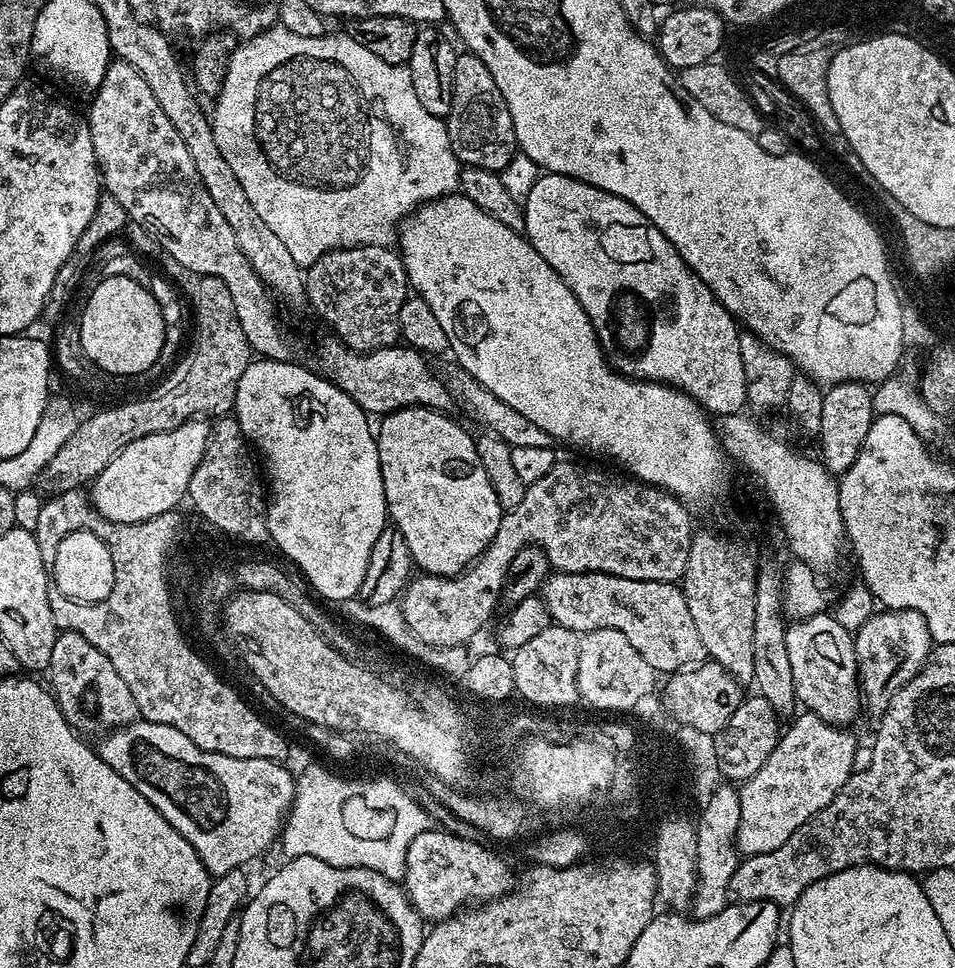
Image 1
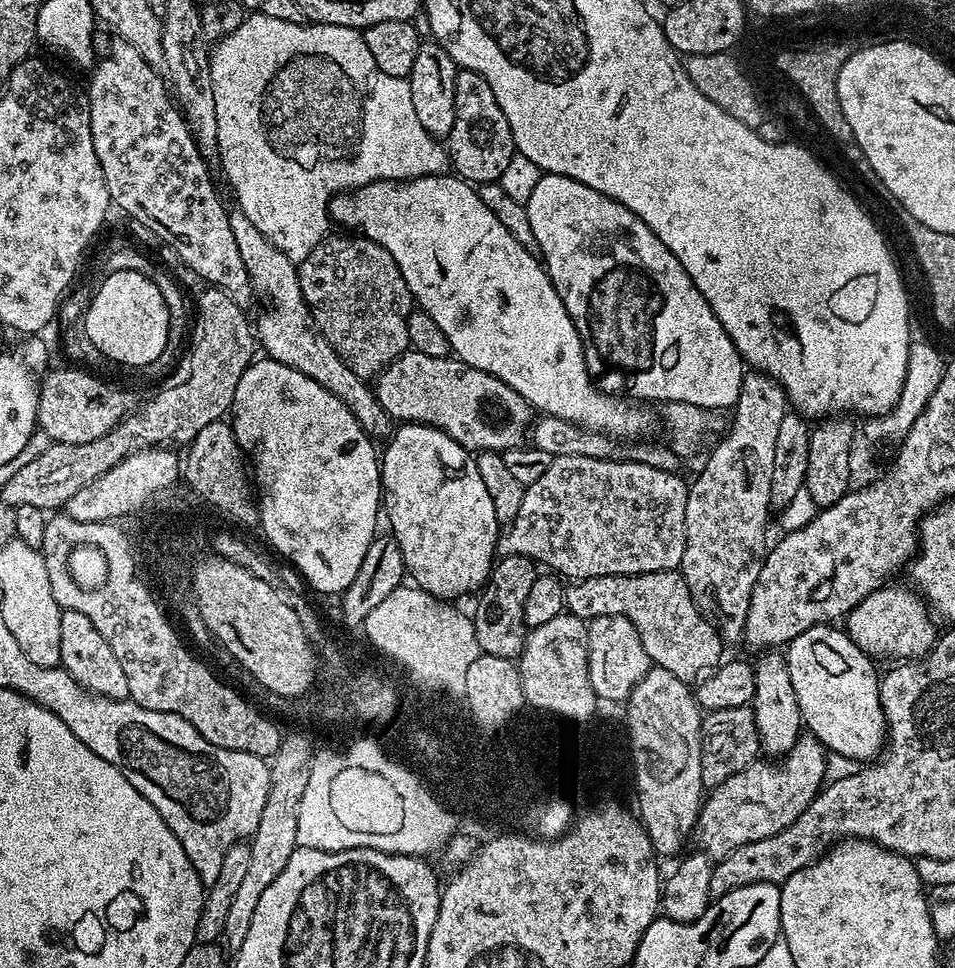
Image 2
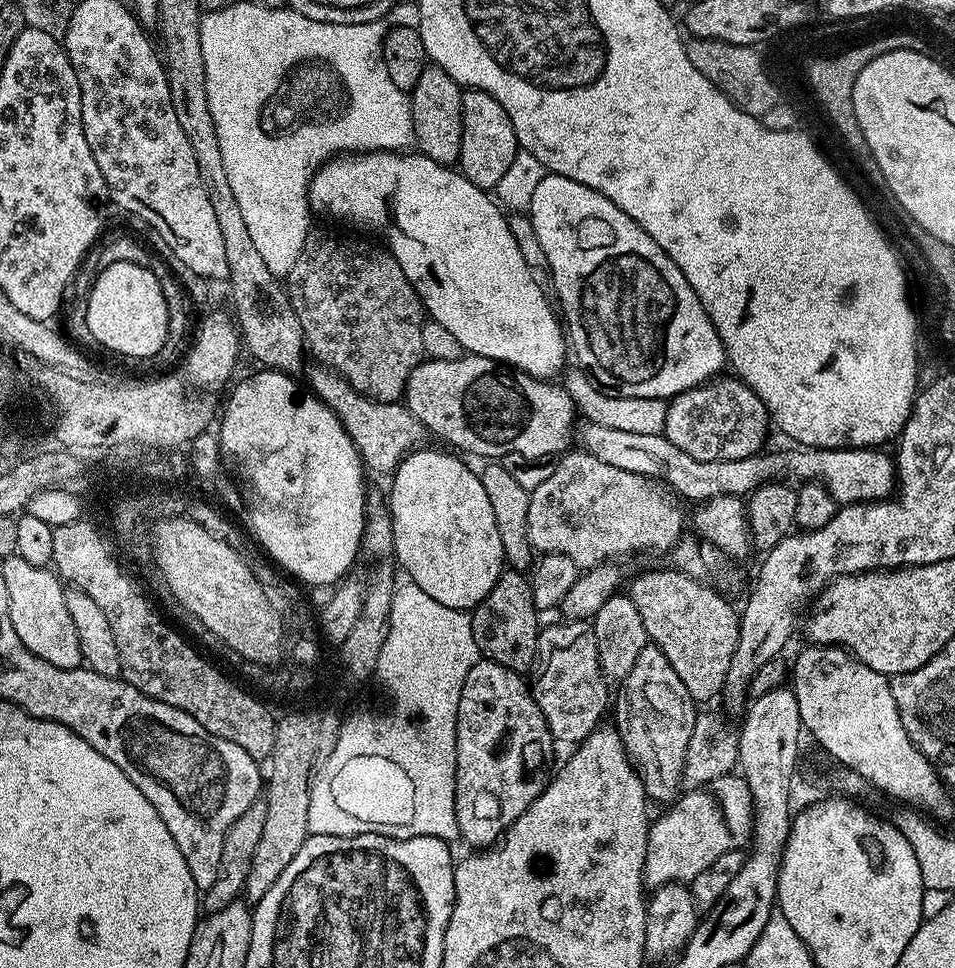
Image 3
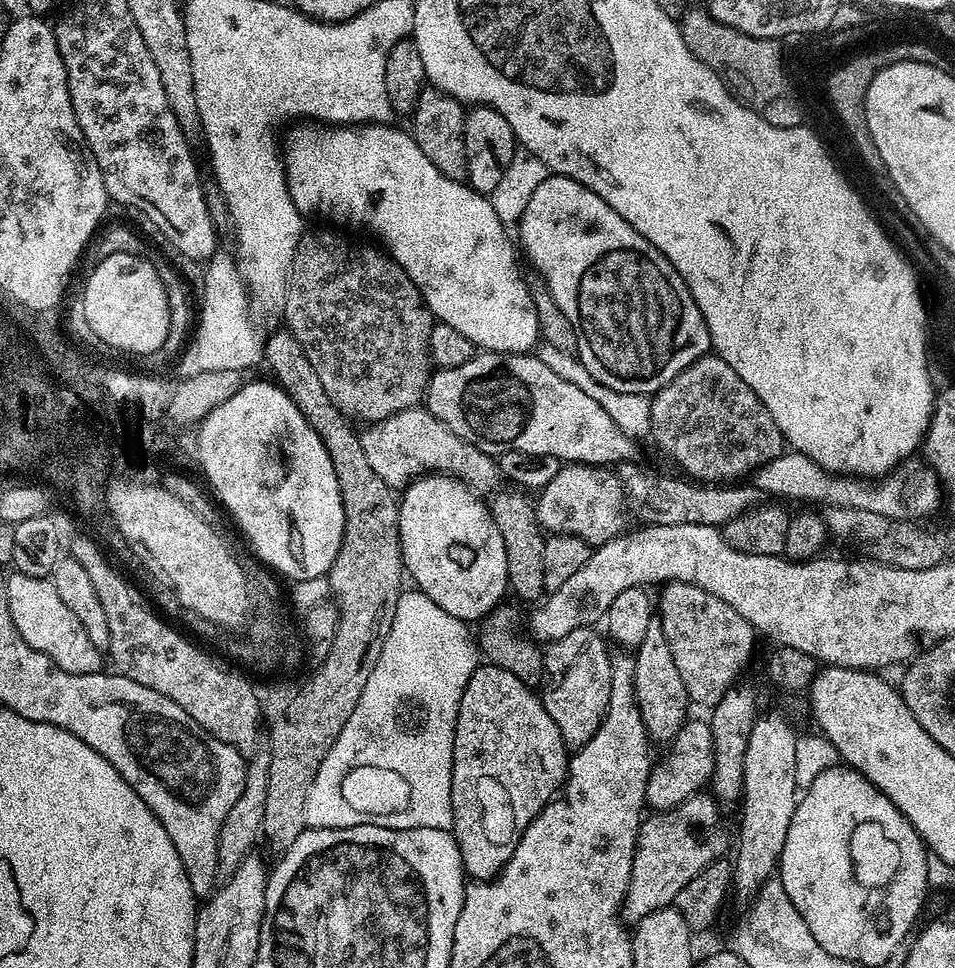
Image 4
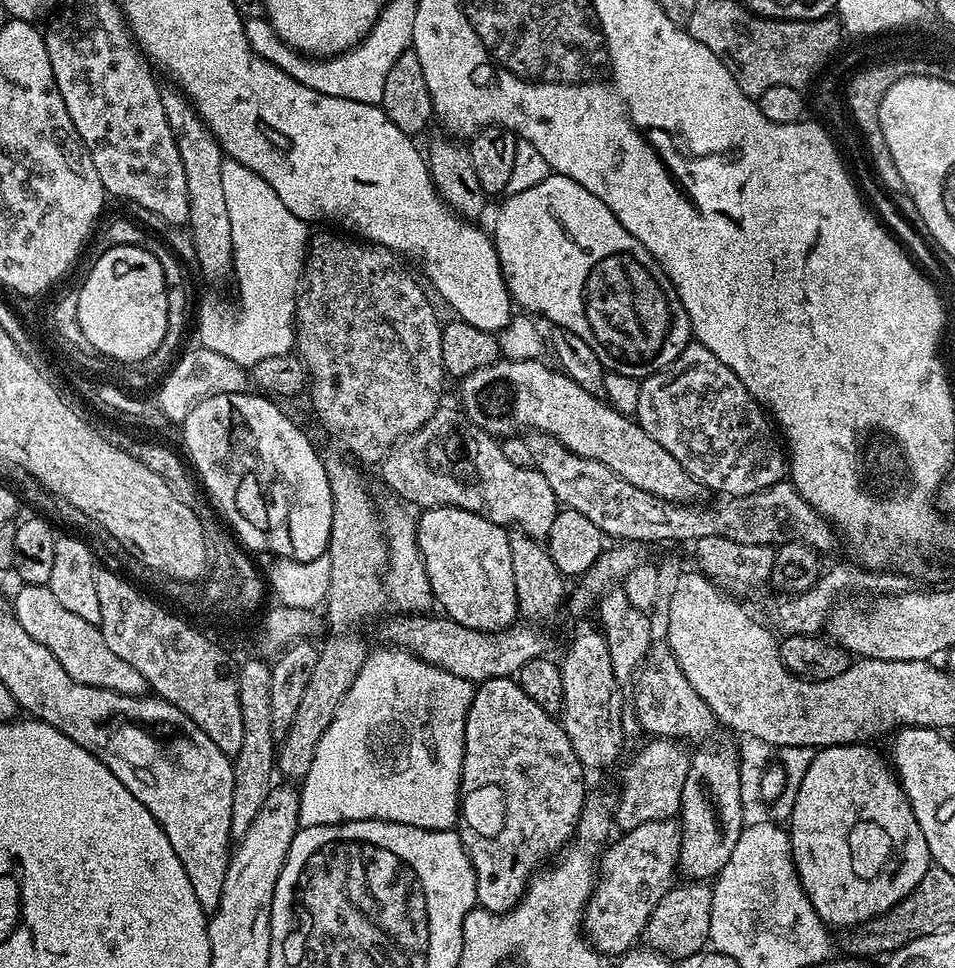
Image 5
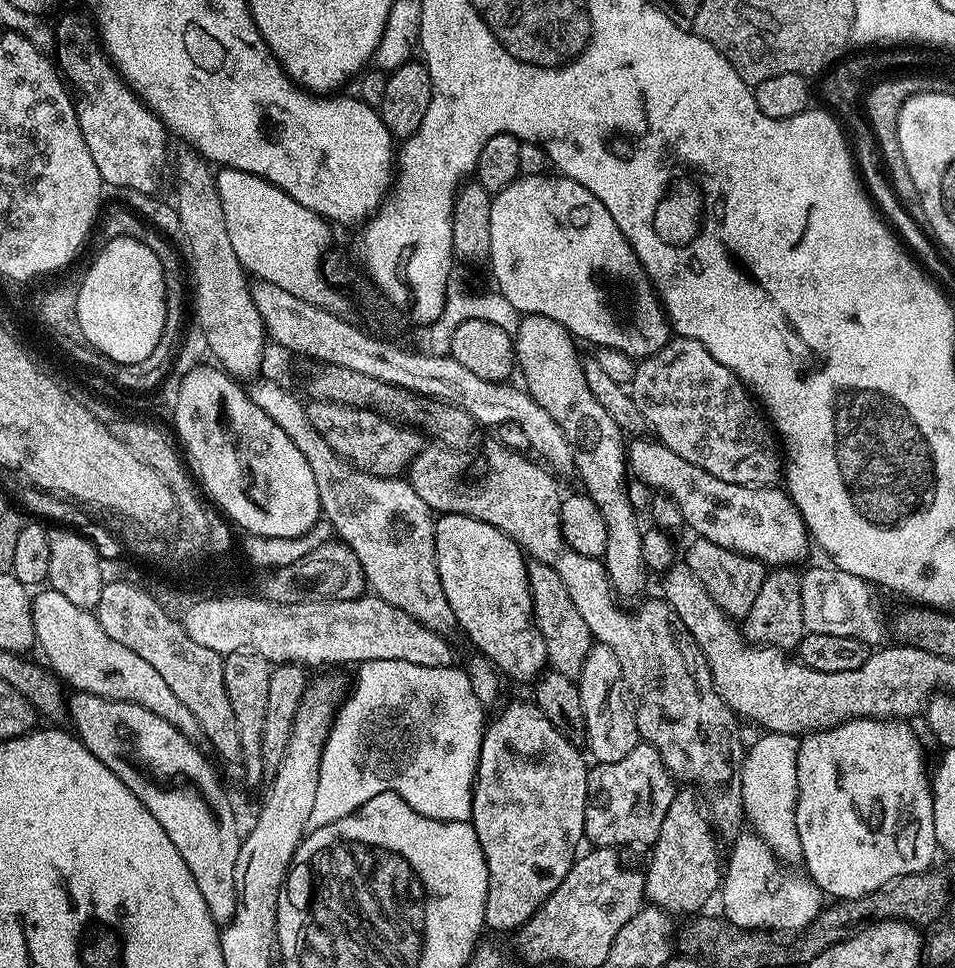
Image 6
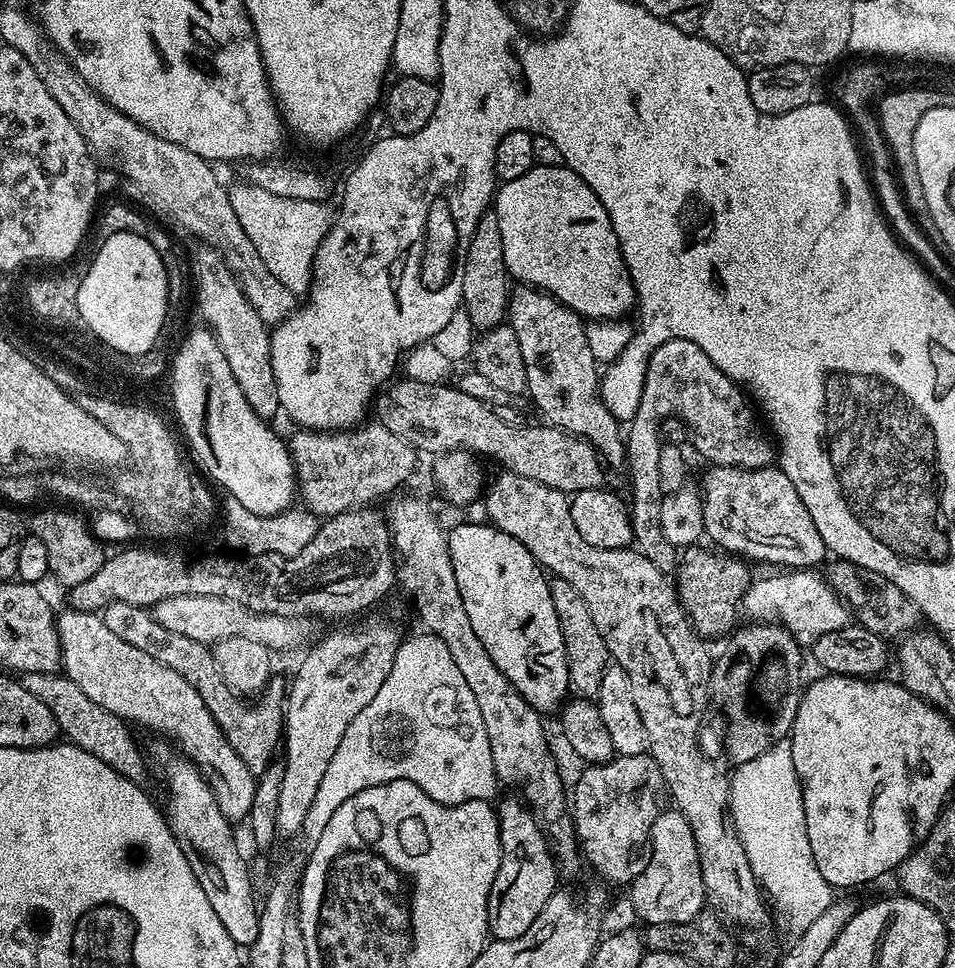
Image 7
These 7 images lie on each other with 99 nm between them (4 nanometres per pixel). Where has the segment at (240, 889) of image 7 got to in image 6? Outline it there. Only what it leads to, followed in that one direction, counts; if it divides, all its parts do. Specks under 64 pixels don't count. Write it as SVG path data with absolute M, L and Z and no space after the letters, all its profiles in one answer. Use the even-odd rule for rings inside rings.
M73 691L71 695L66 700L67 715L72 720L75 735L84 743L86 750L106 765L129 788L134 798L138 798L138 802L142 802L142 806L158 818L162 830L166 830L170 842L174 842L178 854L182 854L182 862L190 866L190 874L194 874L194 882L198 882L198 891L206 901L210 918L214 918L217 926L229 924L236 916L236 859L240 853L242 832L236 829L236 816L220 785L215 766L204 757L203 750L196 745L193 737L182 734L170 726L166 718L158 718L158 714L142 706L121 700L104 700L89 692Z

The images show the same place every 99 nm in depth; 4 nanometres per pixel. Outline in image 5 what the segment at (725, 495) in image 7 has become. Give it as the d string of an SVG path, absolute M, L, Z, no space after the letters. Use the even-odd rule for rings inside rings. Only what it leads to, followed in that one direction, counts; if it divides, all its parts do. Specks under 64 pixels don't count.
M501 358L490 366L482 366L469 376L463 377L459 381L459 407L462 412L464 407L463 415L467 423L497 438L523 433L523 428L528 428L527 430L532 432L544 432L547 436L553 436L555 440L562 442L562 446L566 446L574 454L602 462L611 472L630 482L630 486L638 486L638 490L646 490L659 500L692 502L699 497L696 496L702 492L699 481L683 468L682 463L678 462L670 451L650 438L631 415L619 412L601 397L592 396L586 390L582 390L577 382L572 381L562 371L555 367L547 368L544 364L546 363L543 359L514 361Z

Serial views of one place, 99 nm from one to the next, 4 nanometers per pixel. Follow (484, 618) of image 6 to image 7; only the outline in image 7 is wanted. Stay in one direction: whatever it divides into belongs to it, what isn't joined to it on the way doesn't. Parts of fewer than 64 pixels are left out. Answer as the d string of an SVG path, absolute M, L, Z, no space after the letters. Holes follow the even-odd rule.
M483 523L456 524L446 532L448 557L460 591L462 606L466 606L466 618L470 618L474 634L478 634L478 642L486 646L490 662L494 662L494 666L498 666L498 670L506 674L510 686L514 686L514 690L518 690L518 694L522 694L522 698L526 698L526 702L537 712L555 713L569 695L570 685L561 626L558 614L554 614L552 585L547 579L544 581L545 569L540 567L530 550L526 550L526 546L518 542L518 538L506 534L491 523Z

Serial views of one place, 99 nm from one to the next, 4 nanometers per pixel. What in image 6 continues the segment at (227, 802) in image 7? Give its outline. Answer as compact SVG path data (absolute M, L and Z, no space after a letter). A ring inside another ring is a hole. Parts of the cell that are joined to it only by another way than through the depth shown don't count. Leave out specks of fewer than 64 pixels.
M37 591L32 596L32 629L36 635L35 643L38 648L40 644L48 659L47 667L69 689L89 692L104 700L137 704L158 714L158 718L166 718L166 722L170 722L170 726L174 726L182 734L193 738L200 736L200 727L194 714L190 714L190 710L182 706L182 701L175 696L174 690L166 686L162 674L158 674L158 670L154 670L150 662L138 658L134 650L126 650L126 646L114 642L114 638L110 638L110 634L102 630L89 609L74 606L74 602L62 598L62 594L57 592Z

